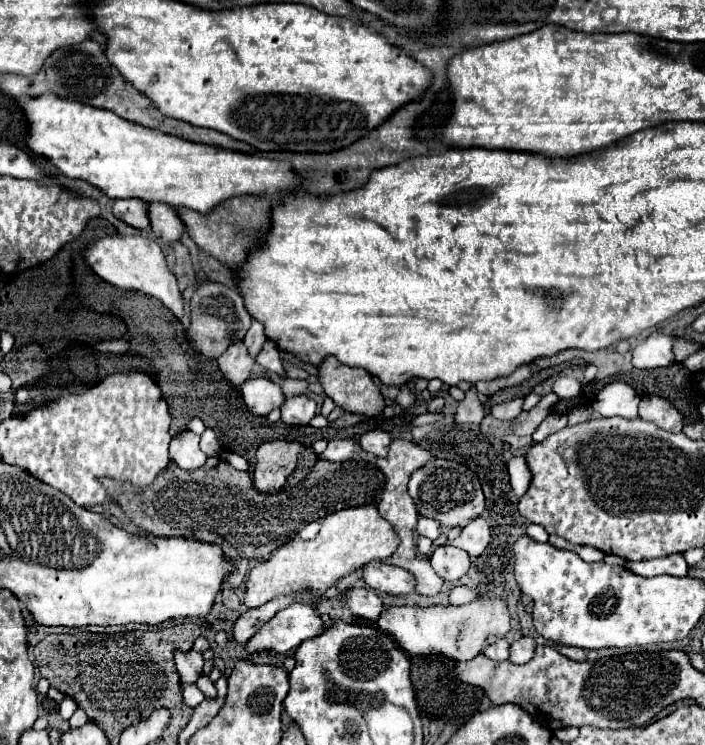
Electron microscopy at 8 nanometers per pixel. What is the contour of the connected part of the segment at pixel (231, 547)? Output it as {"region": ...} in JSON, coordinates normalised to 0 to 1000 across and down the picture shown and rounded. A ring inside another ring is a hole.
{"region":[[[298,613],[292,624],[275,632],[261,632],[241,621],[201,664],[190,664],[179,651],[159,643],[139,646],[193,707],[227,721],[270,721],[306,729],[332,750],[380,750],[389,737],[409,729],[434,702],[482,683],[533,675],[548,648],[542,632],[519,619],[513,624],[513,616],[471,621],[454,613],[443,635],[420,656],[394,662],[366,659],[352,635],[335,632],[312,613]]]}

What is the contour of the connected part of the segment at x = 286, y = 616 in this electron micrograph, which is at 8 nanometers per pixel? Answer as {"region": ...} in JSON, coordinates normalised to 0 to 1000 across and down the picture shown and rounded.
{"region":[[[417,809],[394,820],[349,866],[352,874],[386,871],[391,877],[411,877],[428,860],[445,858],[462,847],[462,839],[443,812]]]}

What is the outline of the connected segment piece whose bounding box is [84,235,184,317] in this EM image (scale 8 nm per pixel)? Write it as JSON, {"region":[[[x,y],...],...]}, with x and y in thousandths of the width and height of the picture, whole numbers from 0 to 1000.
{"region":[[[159,315],[148,318],[142,323],[133,323],[125,337],[119,340],[122,350],[133,361],[139,372],[148,377],[170,385],[170,388],[187,388],[199,391],[204,396],[227,401],[250,426],[261,423],[261,399],[252,388],[252,377],[247,366],[238,361],[238,353],[233,348],[233,340],[227,329],[210,318],[190,315],[190,318],[173,318],[173,315]]]}

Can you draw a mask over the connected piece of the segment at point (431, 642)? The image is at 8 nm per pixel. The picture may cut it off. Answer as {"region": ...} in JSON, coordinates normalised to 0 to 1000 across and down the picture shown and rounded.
{"region":[[[681,801],[650,815],[548,815],[539,823],[536,842],[556,852],[559,860],[582,879],[633,879],[647,887],[664,887],[684,874],[692,852],[718,852],[723,847],[723,826],[712,804]]]}

